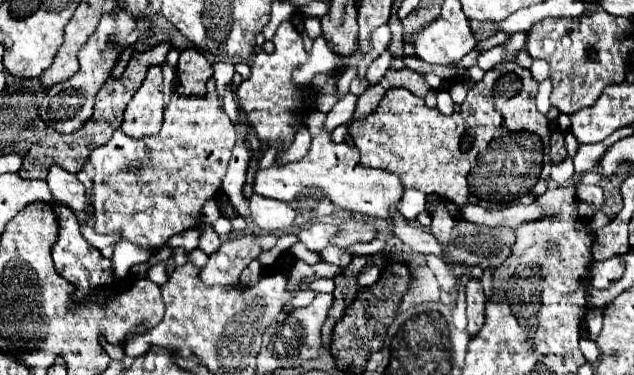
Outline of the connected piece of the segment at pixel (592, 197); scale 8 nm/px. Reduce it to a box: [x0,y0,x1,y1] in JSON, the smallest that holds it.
[577,184,603,214]

